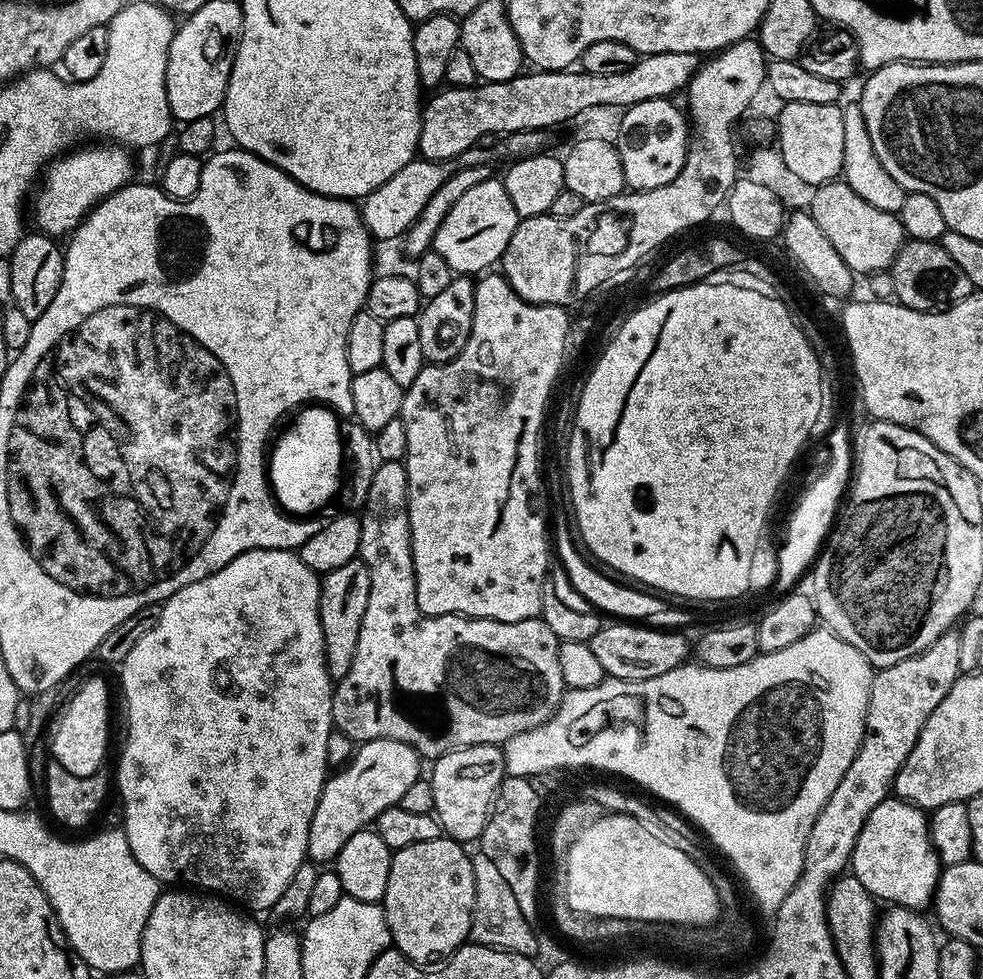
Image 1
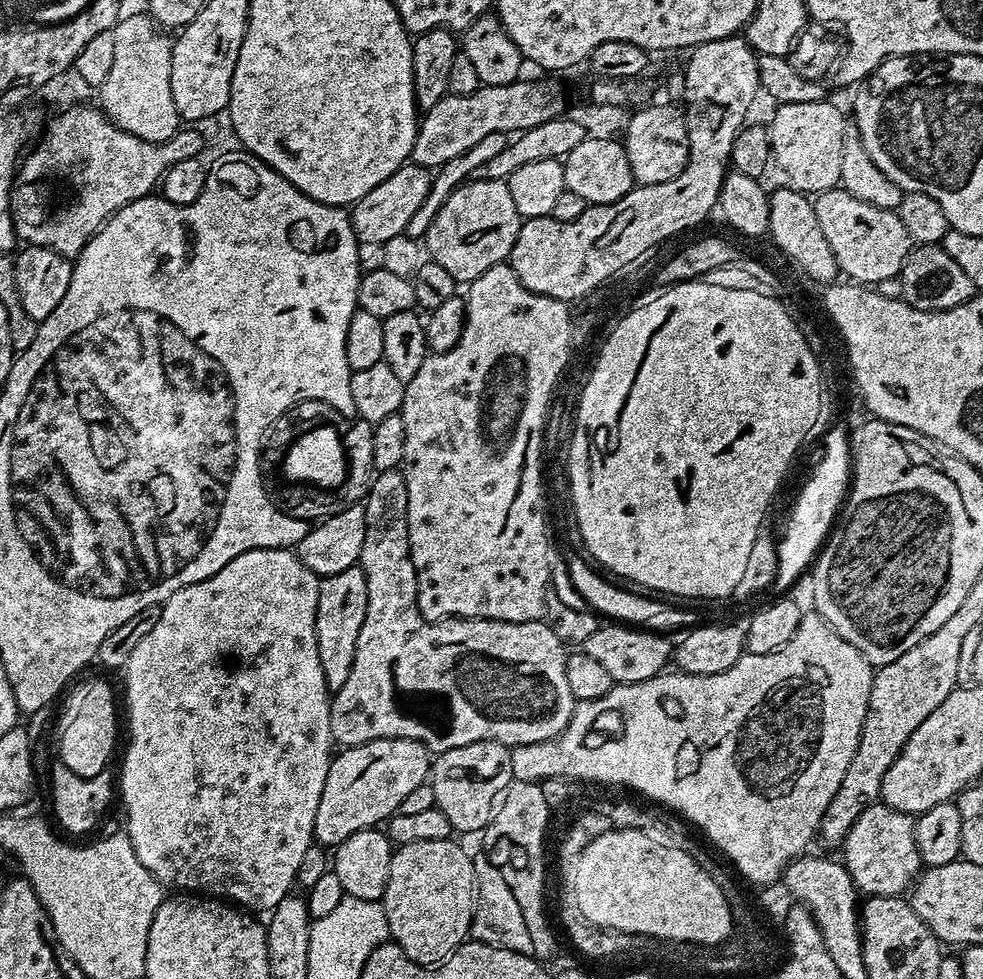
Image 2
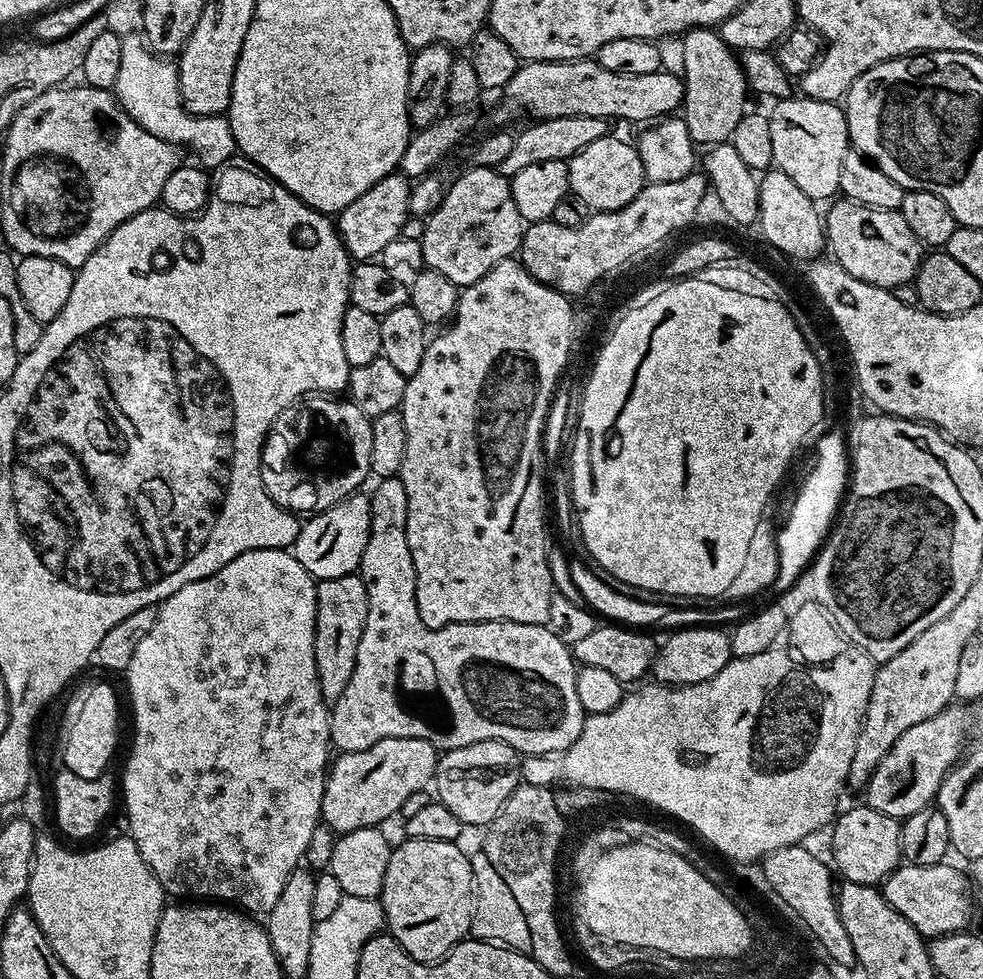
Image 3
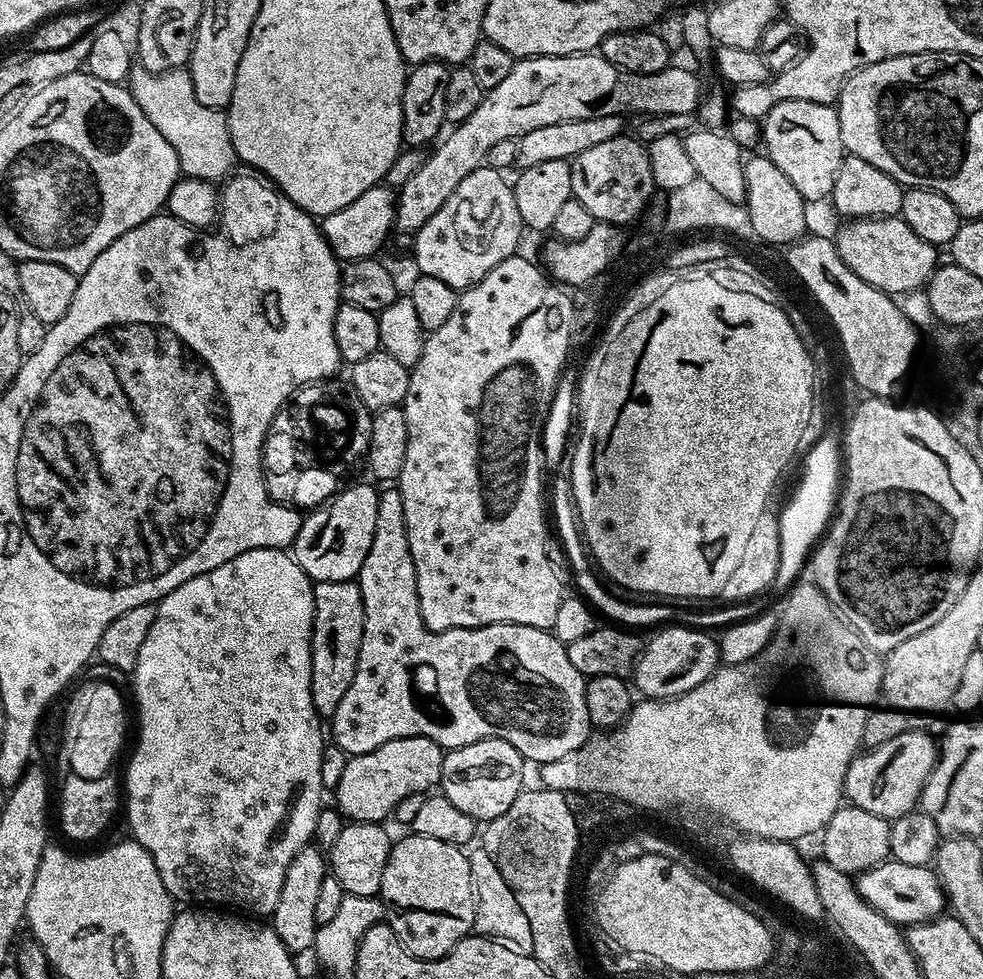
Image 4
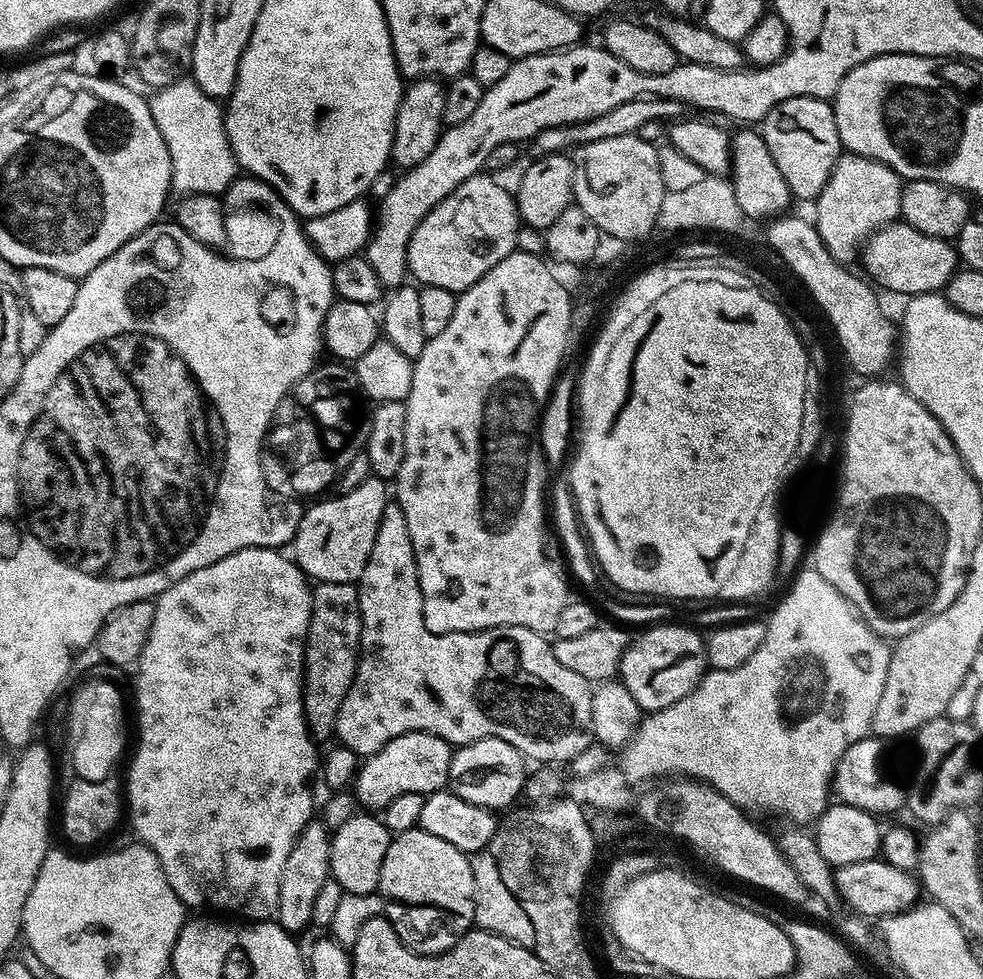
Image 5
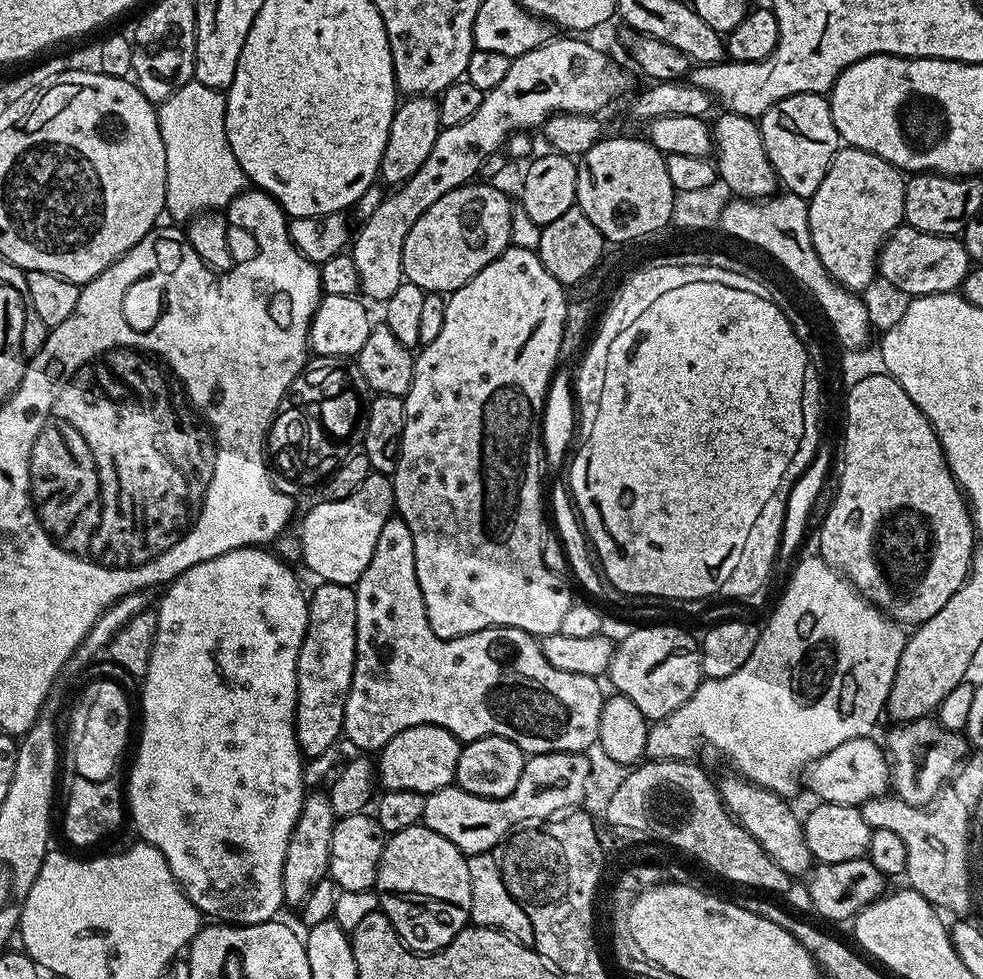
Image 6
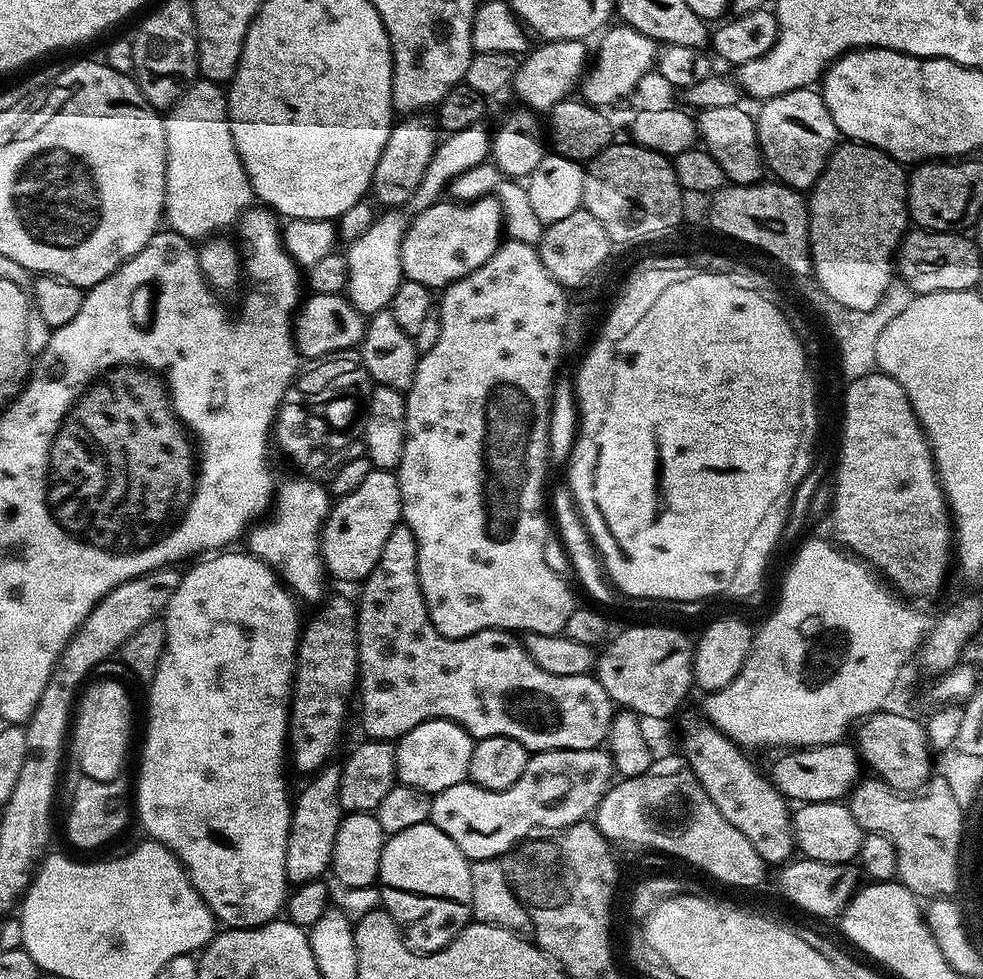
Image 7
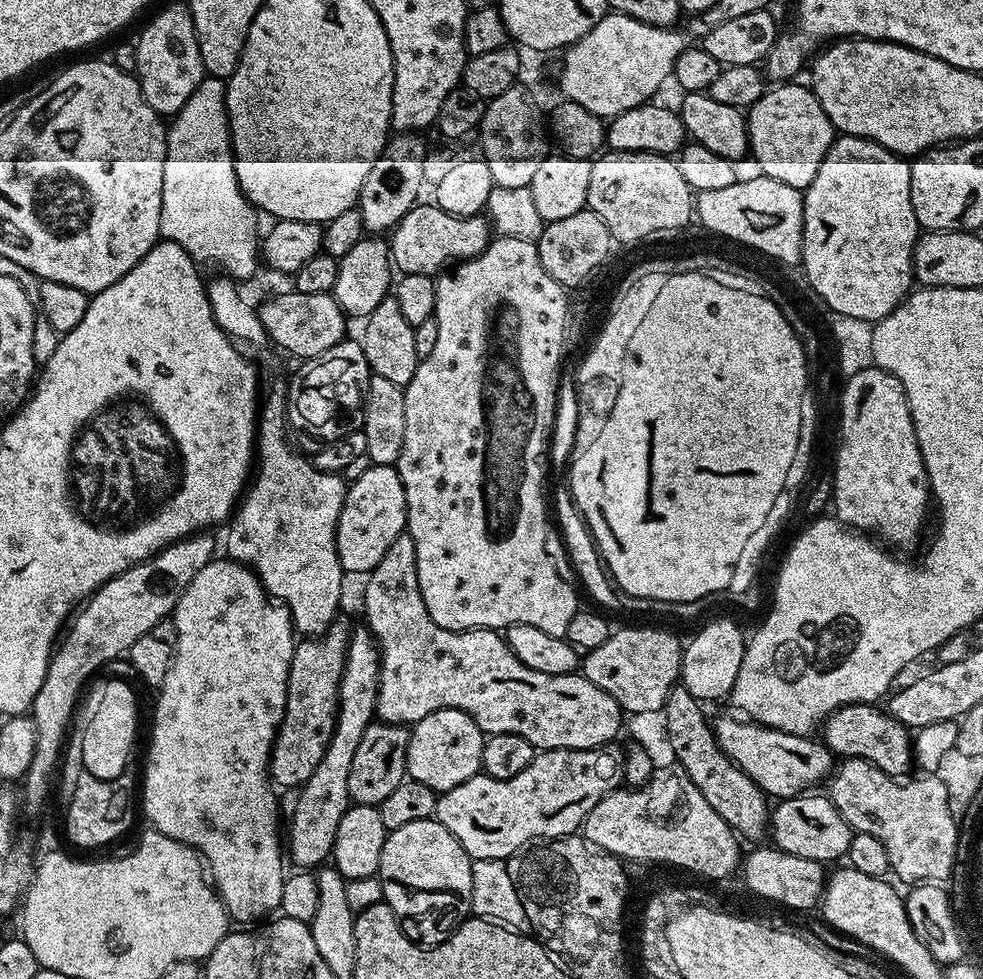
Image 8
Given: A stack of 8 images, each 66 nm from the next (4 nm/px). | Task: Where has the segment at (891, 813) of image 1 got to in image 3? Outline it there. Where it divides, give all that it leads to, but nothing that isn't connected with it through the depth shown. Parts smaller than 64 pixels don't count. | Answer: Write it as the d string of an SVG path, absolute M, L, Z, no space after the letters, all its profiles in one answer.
M867 806L842 812L835 817L831 825L831 828L833 827L832 856L836 859L835 871L839 875L841 872L841 877L850 882L879 885L902 863L900 855L901 821Z

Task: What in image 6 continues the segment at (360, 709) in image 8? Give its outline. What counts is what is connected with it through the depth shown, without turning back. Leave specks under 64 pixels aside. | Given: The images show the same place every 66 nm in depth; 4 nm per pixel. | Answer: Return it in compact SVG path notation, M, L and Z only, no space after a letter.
M309 791L305 795L300 817L286 846L286 862L282 866L282 894L289 909L299 909L300 905L306 902L306 898L310 898L310 890L314 890L314 886L318 886L318 882L322 882L328 876L330 838L337 819L330 806L327 791Z

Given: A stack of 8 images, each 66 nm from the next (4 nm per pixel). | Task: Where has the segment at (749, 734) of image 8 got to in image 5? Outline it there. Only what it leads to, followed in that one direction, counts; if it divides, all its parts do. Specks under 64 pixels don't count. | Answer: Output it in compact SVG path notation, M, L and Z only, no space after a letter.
M865 738L854 742L838 762L832 775L831 791L841 804L849 804L873 814L896 812L906 804L906 788L900 785L900 776L896 773L896 760L892 757L891 743L880 738Z

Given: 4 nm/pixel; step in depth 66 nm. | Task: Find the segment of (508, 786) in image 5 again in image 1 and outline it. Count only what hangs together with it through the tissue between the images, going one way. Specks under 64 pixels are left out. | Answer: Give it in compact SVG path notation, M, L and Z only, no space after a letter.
M479 744L478 746L466 746L444 756L435 757L430 773L432 789L434 790L434 815L440 822L443 835L447 839L457 842L479 841L488 817L494 807L496 792L500 789L506 775L504 770L504 749L498 744Z

